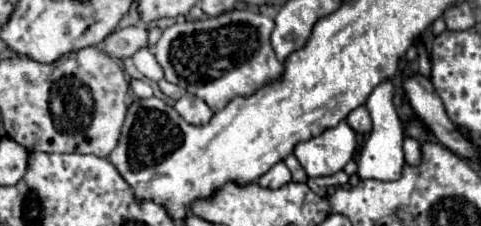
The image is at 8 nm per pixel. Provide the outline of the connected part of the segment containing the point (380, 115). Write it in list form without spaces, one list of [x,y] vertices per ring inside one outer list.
[[[383,80],[383,84],[379,84],[369,100],[365,102],[371,120],[373,120],[373,130],[369,132],[369,138],[365,142],[365,146],[361,148],[361,156],[359,156],[359,172],[357,176],[361,180],[367,178],[375,178],[375,180],[397,180],[401,176],[403,164],[405,164],[405,156],[403,156],[403,128],[399,122],[399,116],[393,108],[393,84],[391,80]]]

